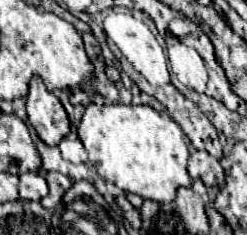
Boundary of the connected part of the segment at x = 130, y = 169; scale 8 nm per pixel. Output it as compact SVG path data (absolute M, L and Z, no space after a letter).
M91 103L79 125L79 139L83 141L89 153L89 163L97 173L105 181L113 181L125 193L169 203L175 199L179 187L191 185L191 177L187 173L189 151L185 133L167 113L157 113L147 105Z

